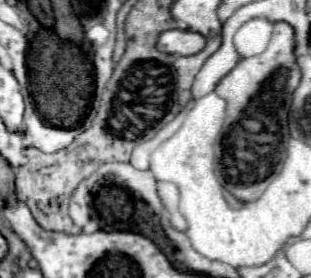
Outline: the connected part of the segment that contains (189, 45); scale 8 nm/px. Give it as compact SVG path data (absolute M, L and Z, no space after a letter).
M167 30L167 32L161 32L157 38L157 50L167 54L191 56L201 52L203 48L205 48L205 38L189 30Z

